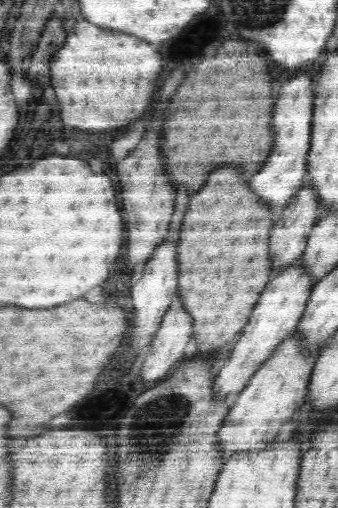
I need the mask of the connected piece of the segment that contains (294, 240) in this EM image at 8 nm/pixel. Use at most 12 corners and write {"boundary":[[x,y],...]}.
{"boundary":[[305,184],[273,225],[273,275],[301,260],[321,217]]}

